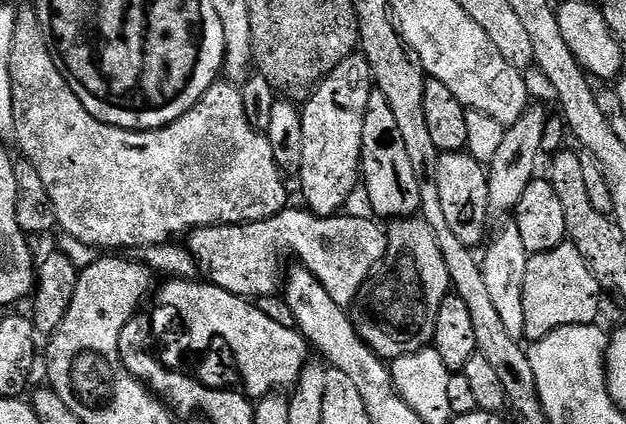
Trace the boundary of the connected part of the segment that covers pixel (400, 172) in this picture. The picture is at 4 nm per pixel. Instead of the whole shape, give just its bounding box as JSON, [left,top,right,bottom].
[360,89,421,221]

